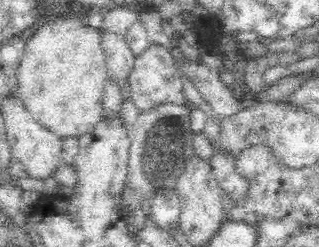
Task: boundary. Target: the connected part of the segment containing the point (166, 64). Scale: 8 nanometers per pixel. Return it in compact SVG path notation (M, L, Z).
M156 45L149 46L136 57L134 67L129 77L130 96L128 100L134 103L138 115L149 109L154 111L156 106L162 104L176 104L179 107L186 106L180 79L174 72L172 57L166 49Z

